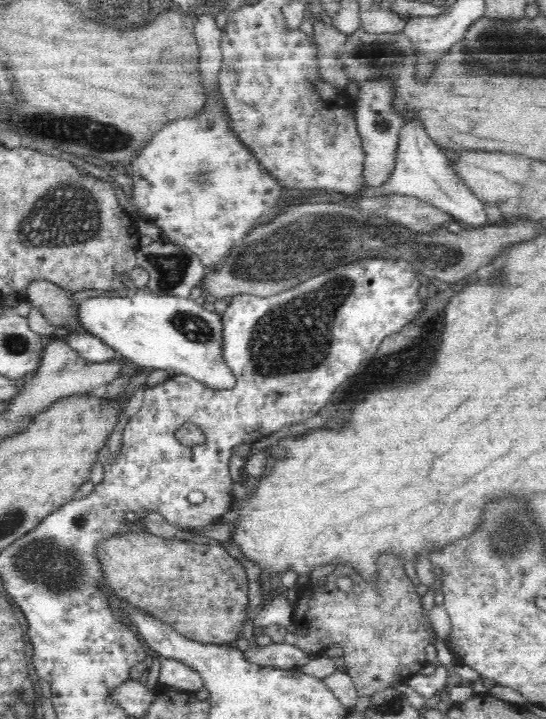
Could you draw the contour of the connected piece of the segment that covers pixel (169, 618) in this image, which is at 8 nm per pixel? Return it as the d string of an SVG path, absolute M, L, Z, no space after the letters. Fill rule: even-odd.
M135 522L132 532L114 534L98 542L98 563L106 574L106 584L116 596L125 600L131 608L143 610L147 616L157 618L187 640L202 644L228 644L238 638L248 604L248 576L242 563L232 557L222 544L191 543L162 538L150 534L140 522Z

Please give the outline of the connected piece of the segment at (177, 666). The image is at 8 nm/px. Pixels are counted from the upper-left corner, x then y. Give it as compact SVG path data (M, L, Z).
M162 659L158 685L196 692L202 688L203 678L190 665L176 659Z

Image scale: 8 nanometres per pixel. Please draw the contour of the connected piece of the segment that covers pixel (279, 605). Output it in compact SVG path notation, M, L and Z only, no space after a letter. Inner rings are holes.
M276 595L263 609L257 609L253 618L254 638L261 634L265 626L290 626L290 617L294 612L294 605L286 599L286 595Z

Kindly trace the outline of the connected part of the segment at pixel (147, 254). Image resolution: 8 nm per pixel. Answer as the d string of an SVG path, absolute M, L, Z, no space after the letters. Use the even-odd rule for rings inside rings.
M159 237L137 251L137 266L141 266L149 274L147 288L154 294L169 294L178 298L188 298L190 290L198 287L205 276L205 266L190 249L162 241Z

